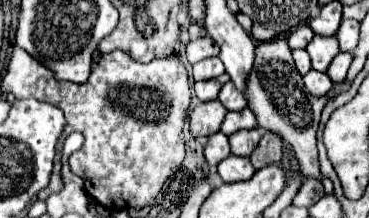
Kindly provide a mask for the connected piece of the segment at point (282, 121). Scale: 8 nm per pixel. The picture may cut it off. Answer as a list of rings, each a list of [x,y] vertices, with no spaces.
[[[276,38],[264,44],[256,46],[256,60],[254,60],[254,70],[250,74],[248,82],[248,106],[254,110],[258,118],[258,126],[272,130],[288,142],[296,158],[300,162],[300,172],[308,178],[322,178],[320,166],[318,166],[318,150],[316,150],[316,130],[320,122],[320,112],[328,102],[328,96],[314,98],[304,82],[302,76],[298,74],[294,60],[292,60],[292,50],[284,38]]]

